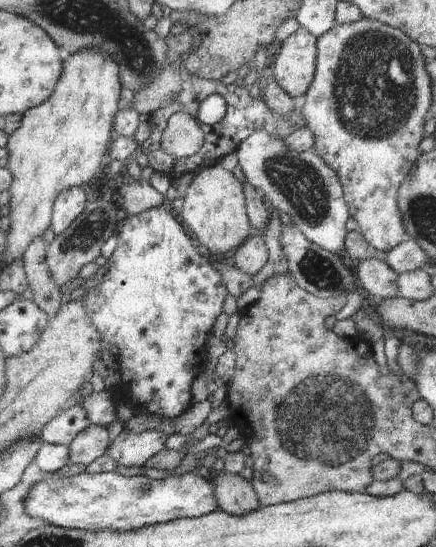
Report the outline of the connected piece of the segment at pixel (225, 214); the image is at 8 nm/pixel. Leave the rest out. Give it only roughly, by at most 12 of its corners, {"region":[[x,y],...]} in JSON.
{"region":[[203,167],[178,219],[215,257],[247,239],[242,183]]}

